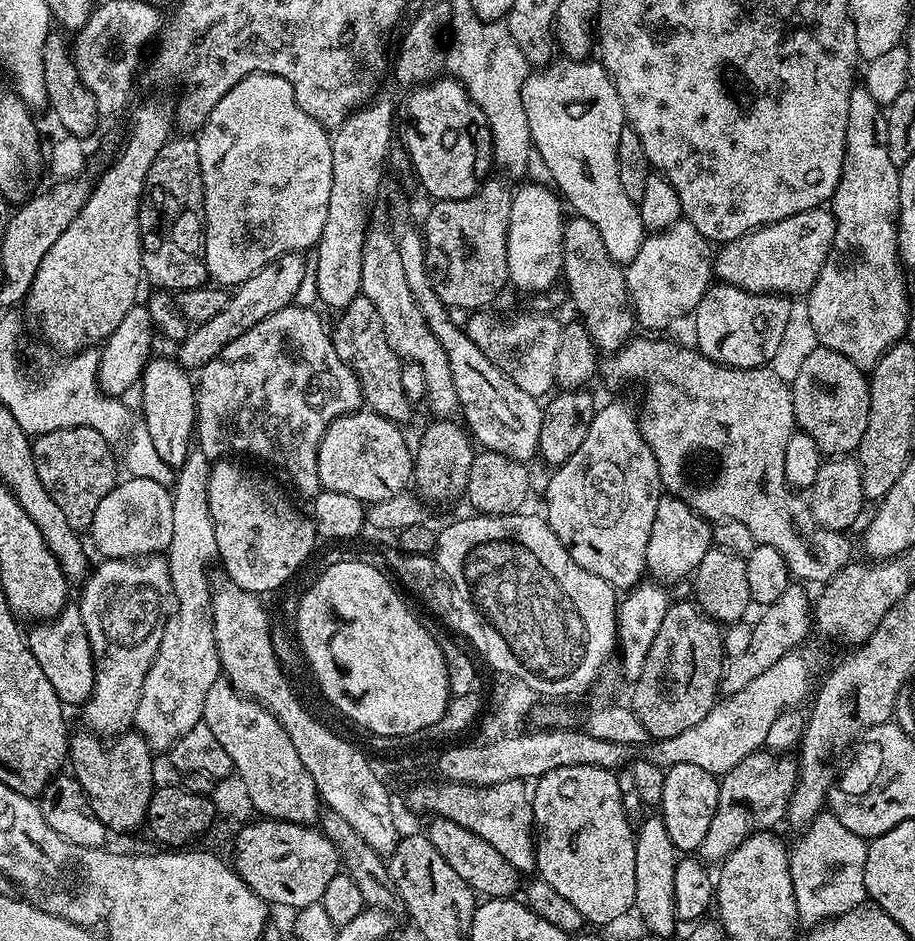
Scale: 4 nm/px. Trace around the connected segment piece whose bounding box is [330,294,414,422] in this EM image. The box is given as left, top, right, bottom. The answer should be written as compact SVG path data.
M358 295L350 306L346 306L339 313L340 321L336 324L336 329L331 329L332 345L334 350L338 350L338 358L354 370L356 377L360 379L360 389L364 395L364 404L371 411L380 416L385 416L388 420L405 422L412 416L413 401L406 398L402 390L402 370L404 364L400 356L388 347L386 330L382 318L378 318L378 310L374 302L364 295Z

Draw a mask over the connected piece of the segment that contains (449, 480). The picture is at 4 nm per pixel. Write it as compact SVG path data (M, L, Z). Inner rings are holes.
M436 418L433 424L420 436L420 445L414 448L414 488L421 500L432 504L448 504L465 495L468 490L470 466L474 455L474 441L465 425L452 418Z

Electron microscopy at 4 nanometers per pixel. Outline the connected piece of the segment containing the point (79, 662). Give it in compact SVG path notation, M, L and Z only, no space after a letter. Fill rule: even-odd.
M70 602L56 615L55 620L29 628L32 629L27 629L26 635L30 650L34 654L34 658L38 658L38 666L42 666L42 674L46 674L50 686L54 686L61 702L68 706L71 704L80 706L91 700L94 665L90 638L86 634L86 626L82 622L79 603Z

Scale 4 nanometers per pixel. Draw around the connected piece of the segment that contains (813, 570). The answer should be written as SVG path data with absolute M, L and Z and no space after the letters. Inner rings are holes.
M633 338L624 345L623 348L611 357L612 372L616 376L621 376L624 380L641 380L644 383L644 409L639 409L638 419L640 422L640 433L642 438L650 446L654 458L658 462L660 471L660 483L663 491L670 496L678 497L686 506L690 506L699 516L703 516L709 522L719 522L722 520L733 520L743 522L750 529L750 534L754 534L757 544L774 546L778 554L788 564L789 573L797 581L820 580L827 582L833 576L838 575L853 559L852 544L843 532L831 532L820 527L816 523L812 508L808 505L807 499L799 491L789 487L786 474L783 473L785 465L786 444L790 441L793 432L797 431L796 415L794 414L794 402L792 401L792 389L787 379L783 380L772 366L763 368L727 368L724 364L716 364L710 358L703 356L695 347L679 348L676 344L671 344L668 340L639 340Z

